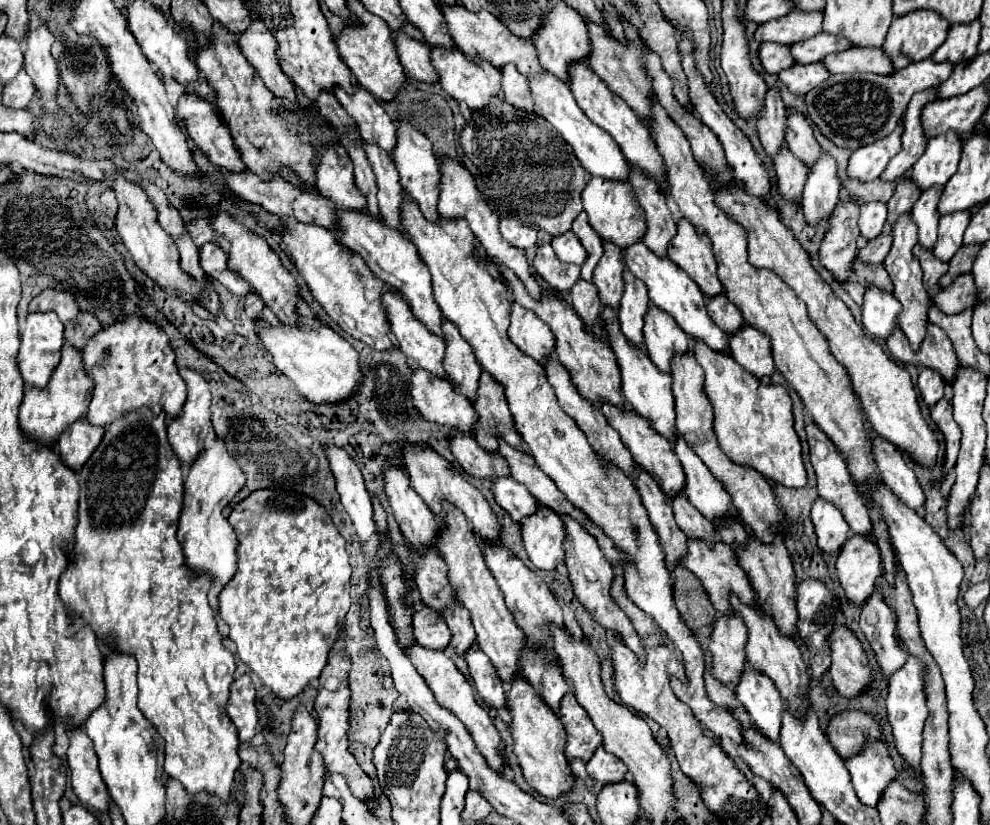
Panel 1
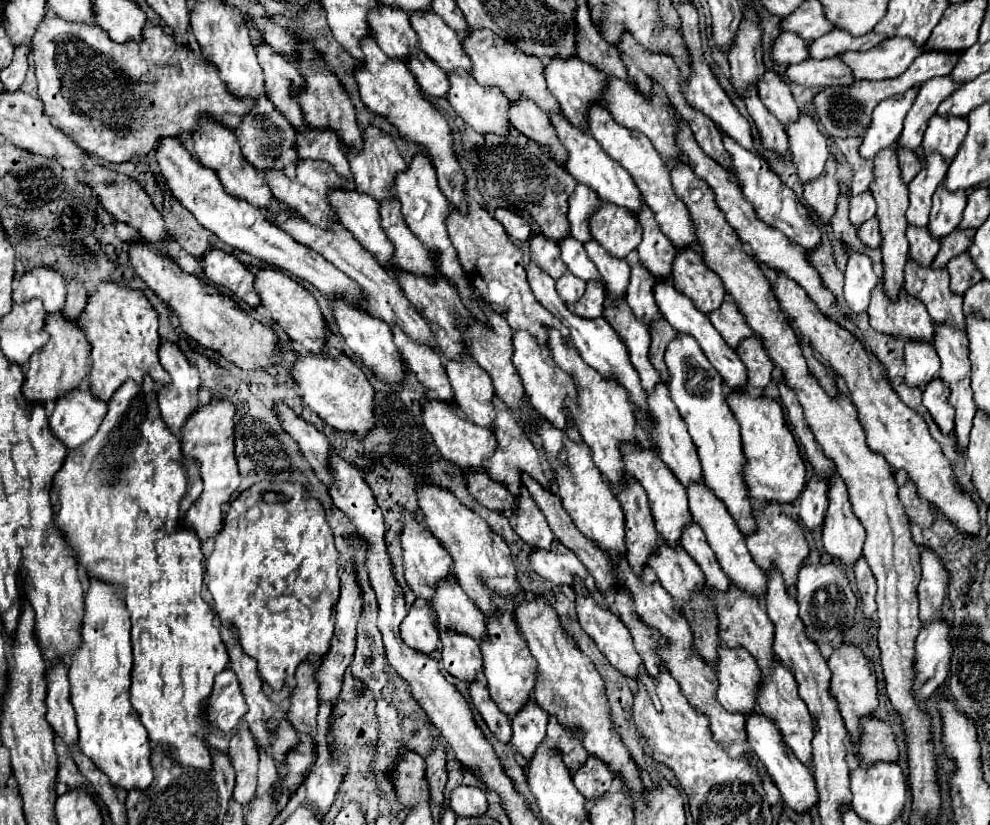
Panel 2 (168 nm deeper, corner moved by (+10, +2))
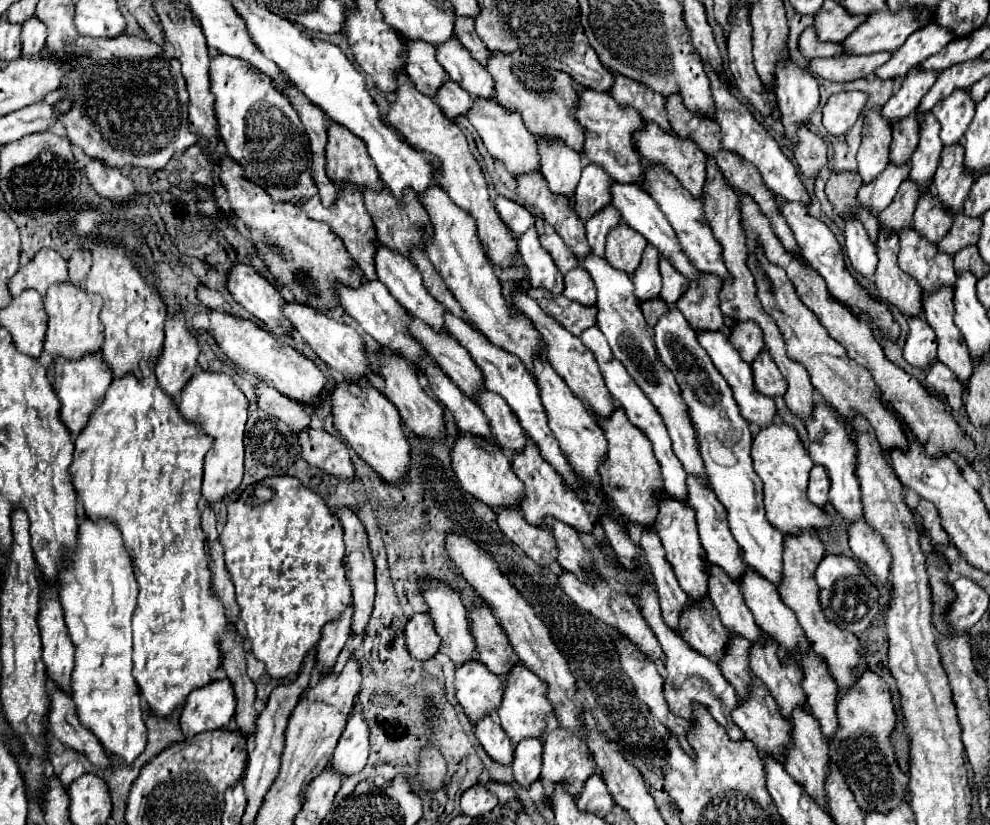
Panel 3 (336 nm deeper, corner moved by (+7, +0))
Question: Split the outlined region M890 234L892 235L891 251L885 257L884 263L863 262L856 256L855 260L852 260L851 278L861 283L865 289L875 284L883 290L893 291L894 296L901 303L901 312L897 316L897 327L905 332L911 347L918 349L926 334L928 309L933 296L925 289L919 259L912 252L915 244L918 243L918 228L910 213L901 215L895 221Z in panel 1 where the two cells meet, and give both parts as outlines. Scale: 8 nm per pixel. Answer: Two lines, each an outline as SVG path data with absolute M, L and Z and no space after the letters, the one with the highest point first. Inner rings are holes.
M905 213L892 225L891 251L885 257L884 265L894 286L893 294L901 303L901 312L897 316L897 327L905 332L913 349L918 349L923 343L928 322L928 309L932 295L928 294L922 279L922 268L919 259L913 255L913 248L918 243L918 228L910 213Z
M856 256L855 260L852 260L851 278L861 283L865 289L870 287L871 284L875 284L883 290L894 290L892 280L889 277L887 269L885 269L884 263L863 262Z

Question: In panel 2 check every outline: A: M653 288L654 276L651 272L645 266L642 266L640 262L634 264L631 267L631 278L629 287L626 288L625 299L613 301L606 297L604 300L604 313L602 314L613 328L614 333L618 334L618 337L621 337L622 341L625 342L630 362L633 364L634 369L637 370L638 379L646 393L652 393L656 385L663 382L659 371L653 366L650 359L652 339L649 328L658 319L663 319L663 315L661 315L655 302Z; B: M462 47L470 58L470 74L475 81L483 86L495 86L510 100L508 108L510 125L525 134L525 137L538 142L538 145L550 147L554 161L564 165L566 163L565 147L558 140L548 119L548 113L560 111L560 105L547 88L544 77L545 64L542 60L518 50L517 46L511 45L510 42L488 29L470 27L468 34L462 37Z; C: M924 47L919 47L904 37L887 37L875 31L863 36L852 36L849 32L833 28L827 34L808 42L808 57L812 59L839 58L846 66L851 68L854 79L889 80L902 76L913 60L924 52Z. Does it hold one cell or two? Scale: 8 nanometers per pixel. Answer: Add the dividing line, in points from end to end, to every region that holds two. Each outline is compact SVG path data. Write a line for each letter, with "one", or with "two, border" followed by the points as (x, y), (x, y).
A: two, border (625, 299), (632, 314), (649, 327)
B: two, border (510, 101), (521, 94), (532, 99), (547, 113)
C: two, border (888, 37), (868, 49), (858, 51), (847, 50), (839, 52), (835, 56)

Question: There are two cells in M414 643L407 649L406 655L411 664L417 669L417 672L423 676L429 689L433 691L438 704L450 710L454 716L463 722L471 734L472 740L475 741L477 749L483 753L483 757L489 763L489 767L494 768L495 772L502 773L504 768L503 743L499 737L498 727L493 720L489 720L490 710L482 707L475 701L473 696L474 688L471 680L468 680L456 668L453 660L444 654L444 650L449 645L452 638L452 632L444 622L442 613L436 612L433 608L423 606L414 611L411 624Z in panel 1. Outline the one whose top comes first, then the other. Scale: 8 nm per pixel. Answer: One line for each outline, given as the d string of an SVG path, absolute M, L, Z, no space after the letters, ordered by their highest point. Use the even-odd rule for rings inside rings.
M427 605L414 611L411 629L414 641L432 651L444 651L452 638L442 613Z
M412 643L410 648L406 651L407 658L411 661L411 664L417 669L417 672L423 676L429 689L433 691L438 704L450 710L454 716L457 716L459 720L463 722L463 725L467 727L467 730L471 734L472 740L475 741L477 749L483 753L483 757L489 763L489 767L494 768L495 772L502 773L504 768L504 755L503 755L503 743L501 737L499 737L498 727L493 720L489 720L490 710L487 707L482 707L475 701L473 696L474 688L471 680L468 680L459 670L456 668L453 660L448 658L444 654L444 651L432 651L427 648L423 648L419 643Z

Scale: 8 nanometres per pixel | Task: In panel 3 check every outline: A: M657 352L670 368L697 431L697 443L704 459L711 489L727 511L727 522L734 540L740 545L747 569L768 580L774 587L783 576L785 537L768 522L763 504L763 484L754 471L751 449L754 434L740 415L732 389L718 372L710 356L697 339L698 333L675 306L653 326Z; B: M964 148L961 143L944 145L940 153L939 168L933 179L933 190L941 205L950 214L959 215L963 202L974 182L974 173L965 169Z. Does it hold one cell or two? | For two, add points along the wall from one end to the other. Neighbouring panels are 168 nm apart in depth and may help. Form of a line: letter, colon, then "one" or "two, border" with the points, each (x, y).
A: one
B: one

